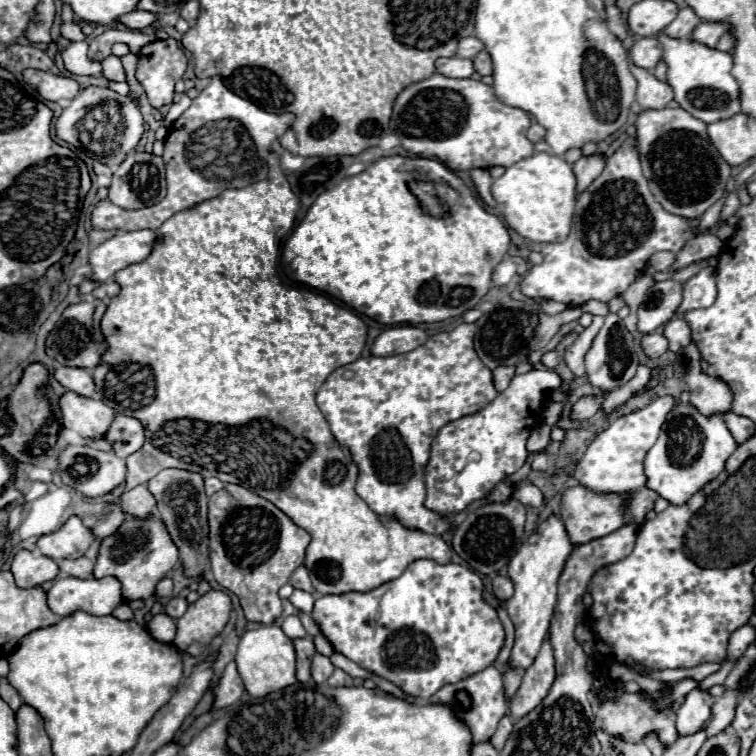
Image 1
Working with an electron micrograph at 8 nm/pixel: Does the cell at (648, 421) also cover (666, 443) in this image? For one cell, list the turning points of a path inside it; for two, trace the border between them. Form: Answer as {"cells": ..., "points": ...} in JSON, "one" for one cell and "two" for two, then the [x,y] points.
{"cells":"two","points":[[658,497],[658,494],[647,486],[644,459],[647,452],[657,441],[668,411],[671,411],[671,408],[678,401]]}

